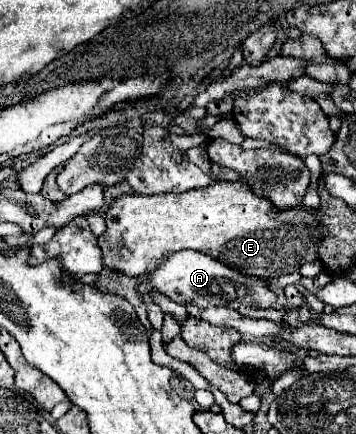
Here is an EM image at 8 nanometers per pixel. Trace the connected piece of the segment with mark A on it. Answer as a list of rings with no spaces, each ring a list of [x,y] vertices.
[[[180,250],[176,254],[170,254],[156,270],[148,272],[142,280],[138,278],[140,294],[148,294],[158,290],[160,294],[168,296],[172,302],[178,302],[182,306],[194,304],[198,308],[208,306],[228,306],[228,308],[240,308],[258,304],[260,308],[270,308],[276,304],[276,294],[268,290],[268,280],[256,280],[242,276],[228,266],[220,264],[218,260],[212,260],[206,254],[200,254],[196,250]]]

